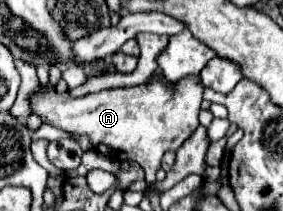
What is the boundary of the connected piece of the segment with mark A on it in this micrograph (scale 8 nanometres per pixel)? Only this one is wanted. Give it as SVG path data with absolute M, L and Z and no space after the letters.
M184 78L182 82L176 82L174 90L164 88L164 84L160 84L160 82L152 82L148 86L110 88L110 90L102 90L102 92L88 94L82 98L70 98L66 92L58 94L54 90L54 86L42 86L40 92L32 96L32 112L40 114L44 122L48 122L56 128L68 130L68 132L88 136L92 146L108 158L138 162L144 168L145 180L148 184L152 184L156 180L154 174L160 168L160 160L162 160L164 152L176 150L178 146L182 146L182 142L186 138L190 138L190 134L198 128L200 104L202 104L202 86L198 84L198 78Z

